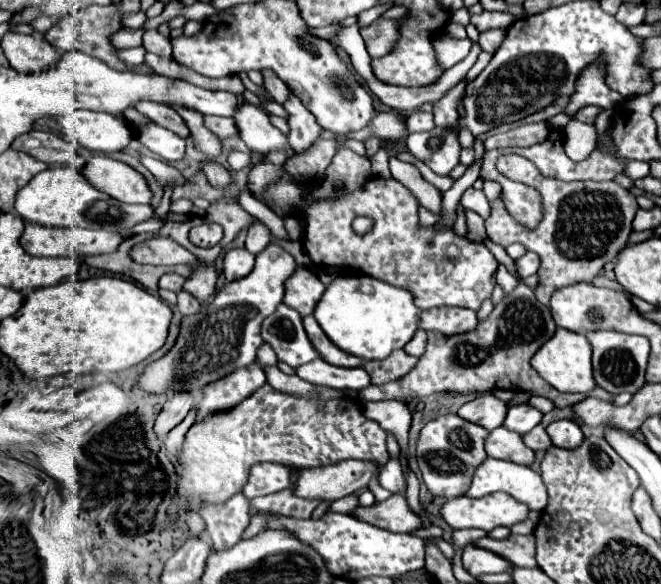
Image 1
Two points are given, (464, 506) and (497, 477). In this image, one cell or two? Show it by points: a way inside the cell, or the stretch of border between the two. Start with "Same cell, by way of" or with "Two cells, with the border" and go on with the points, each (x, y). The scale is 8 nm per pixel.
Two cells, with the border (466, 494), (473, 498), (480, 498), (492, 493), (504, 492), (520, 501), (520, 503), (524, 503), (531, 510)

